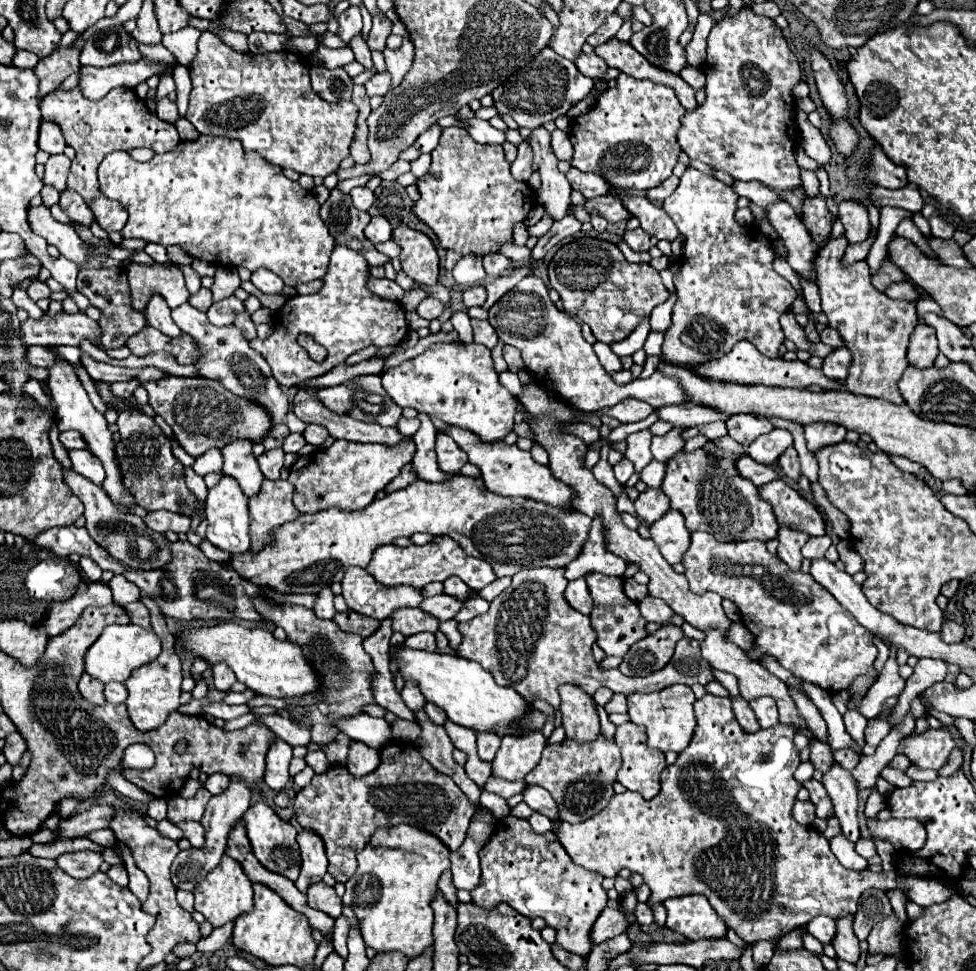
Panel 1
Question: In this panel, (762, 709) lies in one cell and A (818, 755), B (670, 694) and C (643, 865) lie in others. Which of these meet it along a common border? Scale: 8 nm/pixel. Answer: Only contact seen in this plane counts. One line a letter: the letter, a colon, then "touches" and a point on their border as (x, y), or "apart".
A: apart
B: apart
C: touches (769, 727)

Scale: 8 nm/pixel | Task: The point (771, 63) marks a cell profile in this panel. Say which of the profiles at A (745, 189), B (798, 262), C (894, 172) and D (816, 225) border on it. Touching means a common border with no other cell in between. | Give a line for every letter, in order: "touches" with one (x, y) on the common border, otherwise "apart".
A: touches (764, 185)
B: touches (792, 209)
C: apart
D: touches (801, 207)

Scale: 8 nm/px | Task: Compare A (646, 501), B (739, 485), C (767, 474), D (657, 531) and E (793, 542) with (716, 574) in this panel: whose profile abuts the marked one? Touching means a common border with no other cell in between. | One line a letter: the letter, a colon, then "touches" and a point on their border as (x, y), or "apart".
A: apart
B: touches (727, 541)
C: apart
D: touches (688, 547)
E: touches (785, 563)

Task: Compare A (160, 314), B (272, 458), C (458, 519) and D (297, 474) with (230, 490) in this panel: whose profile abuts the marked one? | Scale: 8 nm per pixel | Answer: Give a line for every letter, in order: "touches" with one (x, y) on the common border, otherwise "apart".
A: apart
B: apart
C: touches (241, 553)
D: apart

